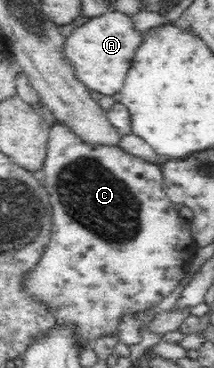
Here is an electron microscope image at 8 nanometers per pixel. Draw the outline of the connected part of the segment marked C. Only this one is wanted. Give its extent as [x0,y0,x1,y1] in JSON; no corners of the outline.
[25,119,198,340]

